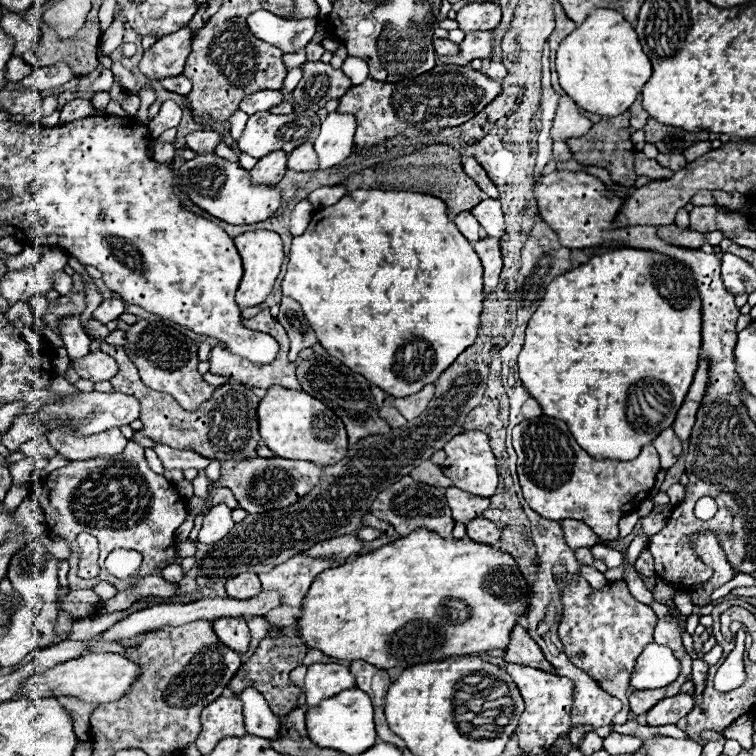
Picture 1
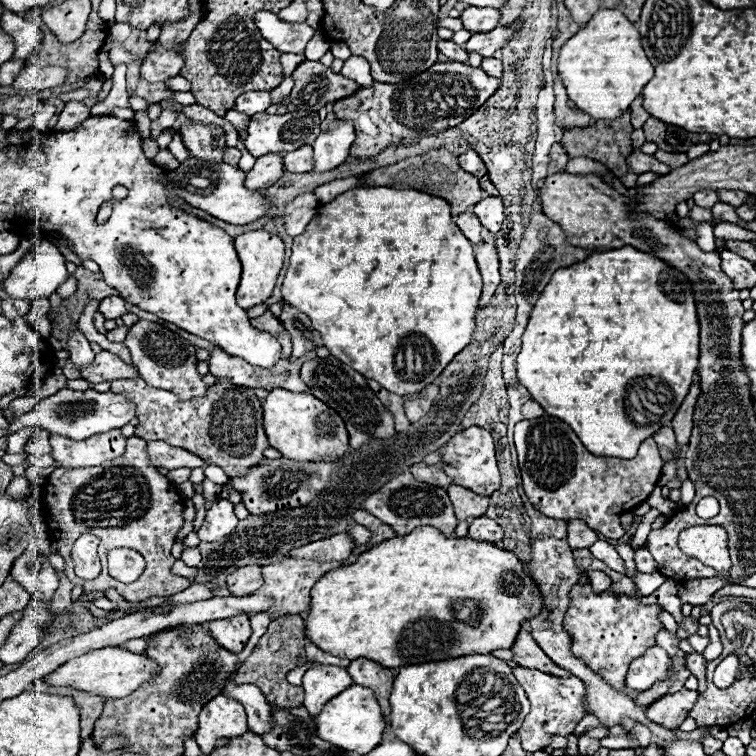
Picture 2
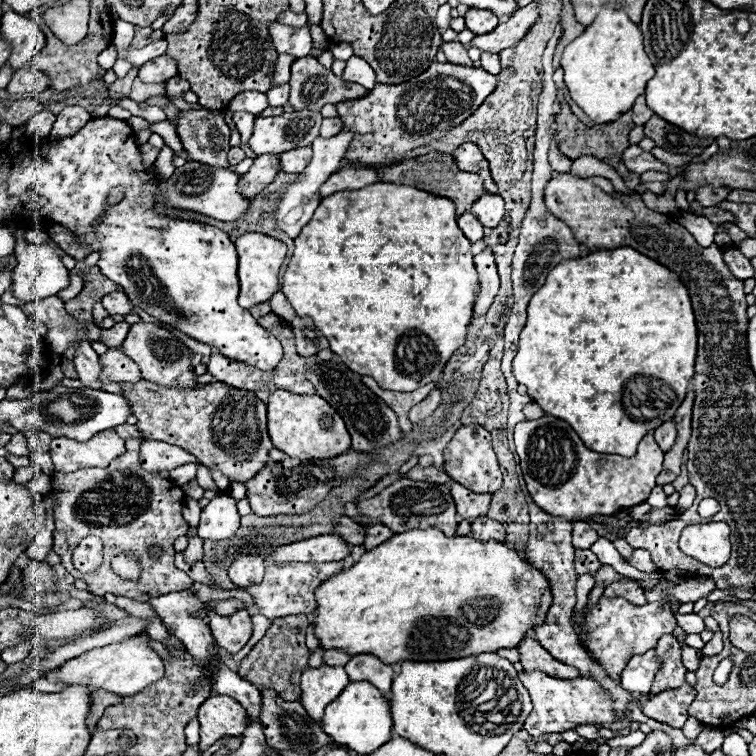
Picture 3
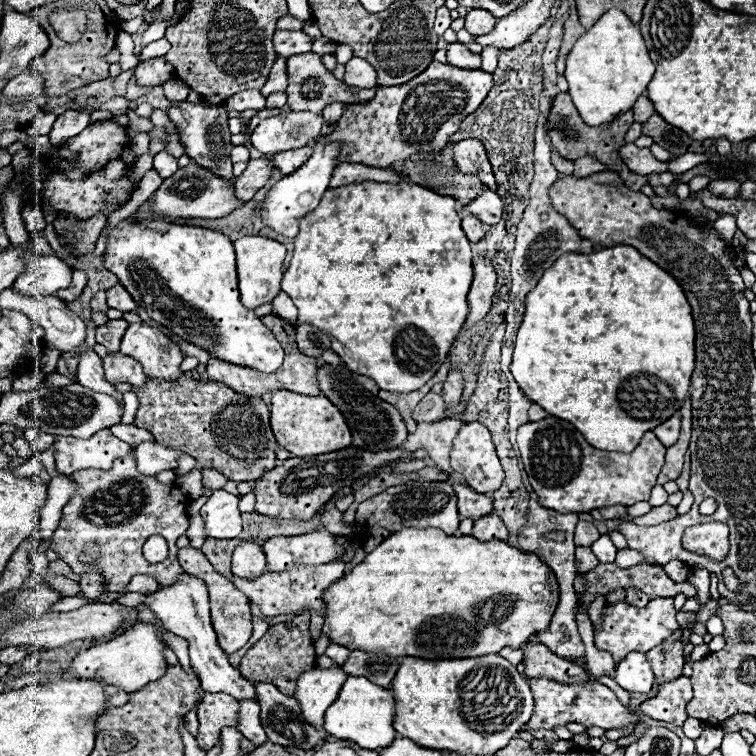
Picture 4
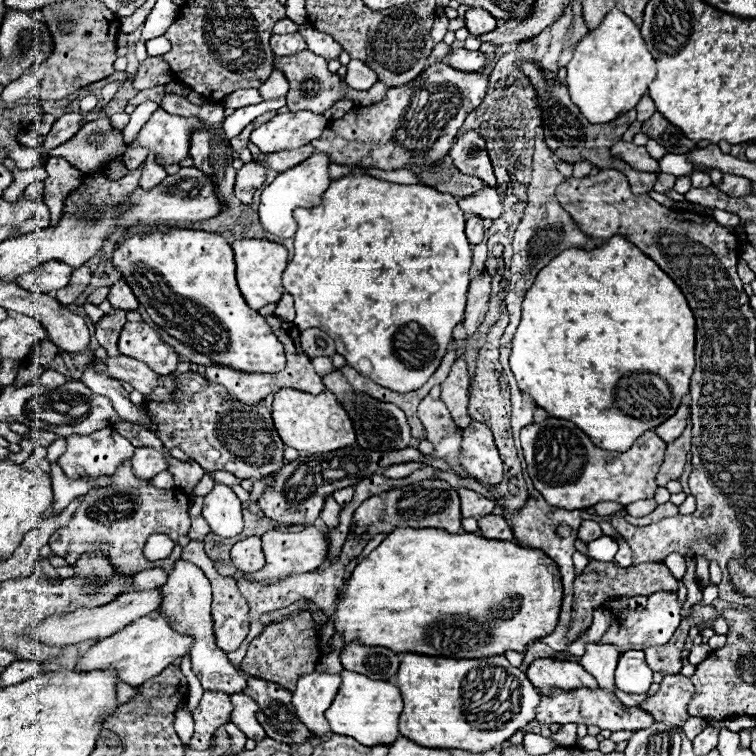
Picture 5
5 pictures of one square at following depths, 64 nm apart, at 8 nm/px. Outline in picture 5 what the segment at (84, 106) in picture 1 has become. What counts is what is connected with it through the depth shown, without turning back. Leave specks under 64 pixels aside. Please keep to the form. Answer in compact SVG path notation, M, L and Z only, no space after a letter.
M70 112L70 114L64 114L60 116L50 134L46 136L44 140L44 150L50 150L50 148L56 148L64 142L68 142L72 136L76 136L80 132L80 128L84 126L84 114L78 114L78 112Z

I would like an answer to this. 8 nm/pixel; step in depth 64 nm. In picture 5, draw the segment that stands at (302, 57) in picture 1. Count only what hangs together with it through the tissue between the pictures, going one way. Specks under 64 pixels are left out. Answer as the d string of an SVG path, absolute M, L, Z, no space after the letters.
M272 70L270 78L262 84L260 88L260 94L264 100L270 100L270 98L280 98L280 96L286 96L288 94L288 82L284 78L284 74L280 70Z

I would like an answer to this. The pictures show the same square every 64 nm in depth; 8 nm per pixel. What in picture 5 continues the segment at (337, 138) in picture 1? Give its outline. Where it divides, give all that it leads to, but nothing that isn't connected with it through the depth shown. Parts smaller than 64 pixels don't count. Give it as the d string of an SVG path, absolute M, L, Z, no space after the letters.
M314 152L308 160L304 160L304 164L298 164L286 172L278 174L278 178L270 186L266 186L260 196L260 210L258 212L260 212L260 222L262 222L264 230L268 230L280 238L292 238L298 230L292 212L296 208L318 206L322 192L330 186L328 166L330 166L330 158L324 152Z

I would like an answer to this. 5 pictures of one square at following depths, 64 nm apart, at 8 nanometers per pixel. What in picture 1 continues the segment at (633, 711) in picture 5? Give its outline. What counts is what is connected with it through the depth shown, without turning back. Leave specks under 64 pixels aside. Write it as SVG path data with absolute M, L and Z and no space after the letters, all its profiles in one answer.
M500 664L500 668L506 670L512 676L512 680L518 684L518 690L526 704L526 710L518 722L518 728L514 730L514 734L518 736L518 746L534 754L548 752L550 746L570 726L570 708L572 708L572 690L574 690L572 682L568 678L554 676L524 664Z

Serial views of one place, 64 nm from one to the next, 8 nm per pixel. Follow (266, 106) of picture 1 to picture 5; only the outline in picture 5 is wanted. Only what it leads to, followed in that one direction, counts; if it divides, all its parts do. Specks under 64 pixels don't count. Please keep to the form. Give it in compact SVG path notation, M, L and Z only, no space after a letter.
M244 88L244 90L236 90L236 92L232 92L230 96L226 96L226 98L222 100L222 106L224 106L224 108L238 110L238 108L252 106L252 104L260 104L260 102L262 102L262 96L258 94L258 90L254 90L254 88Z

